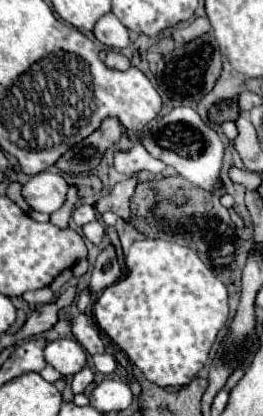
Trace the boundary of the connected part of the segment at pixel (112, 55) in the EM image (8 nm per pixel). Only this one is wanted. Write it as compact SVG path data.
M108 51L104 63L106 63L110 69L116 69L116 71L126 71L126 69L130 67L130 61L128 61L124 55L116 53L116 51Z

